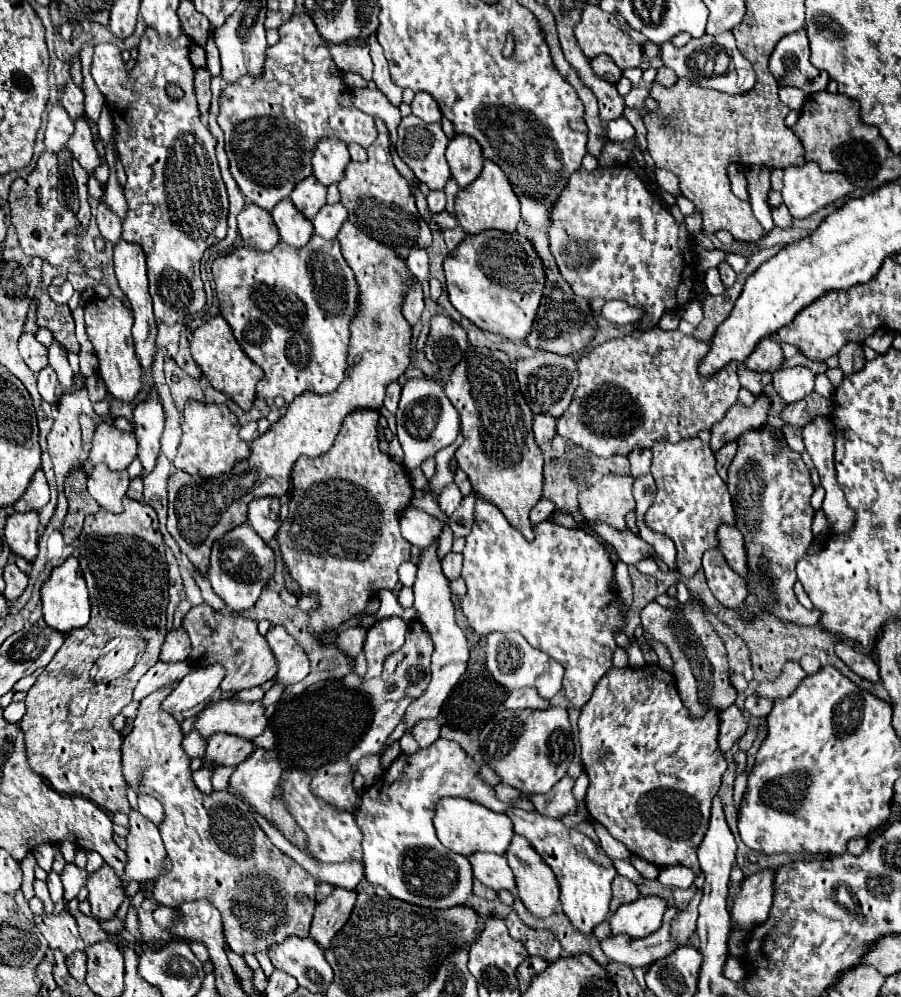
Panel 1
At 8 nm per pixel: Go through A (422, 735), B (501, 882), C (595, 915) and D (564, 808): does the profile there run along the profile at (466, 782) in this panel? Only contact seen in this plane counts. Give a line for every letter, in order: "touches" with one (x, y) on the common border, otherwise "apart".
A: touches (430, 745)
B: touches (471, 867)
C: touches (521, 809)
D: touches (532, 803)

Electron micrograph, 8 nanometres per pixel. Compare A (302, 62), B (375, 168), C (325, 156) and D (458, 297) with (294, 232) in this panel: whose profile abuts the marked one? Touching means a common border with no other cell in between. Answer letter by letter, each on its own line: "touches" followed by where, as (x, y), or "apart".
A: touches (279, 202)
B: apart
C: apart
D: apart

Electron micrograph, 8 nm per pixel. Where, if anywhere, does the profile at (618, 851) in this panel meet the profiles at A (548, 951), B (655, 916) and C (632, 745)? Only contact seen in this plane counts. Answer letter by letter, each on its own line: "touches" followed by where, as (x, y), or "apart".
A: apart
B: apart
C: touches (614, 837)

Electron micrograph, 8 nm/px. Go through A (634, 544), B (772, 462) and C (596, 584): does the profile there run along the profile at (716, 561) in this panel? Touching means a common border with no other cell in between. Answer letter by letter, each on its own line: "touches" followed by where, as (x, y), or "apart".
A: apart
B: touches (747, 586)
C: apart

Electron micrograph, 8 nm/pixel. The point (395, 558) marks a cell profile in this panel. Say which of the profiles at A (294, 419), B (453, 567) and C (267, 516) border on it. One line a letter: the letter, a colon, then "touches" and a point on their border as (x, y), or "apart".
A: touches (331, 444)
B: apart
C: touches (278, 530)

